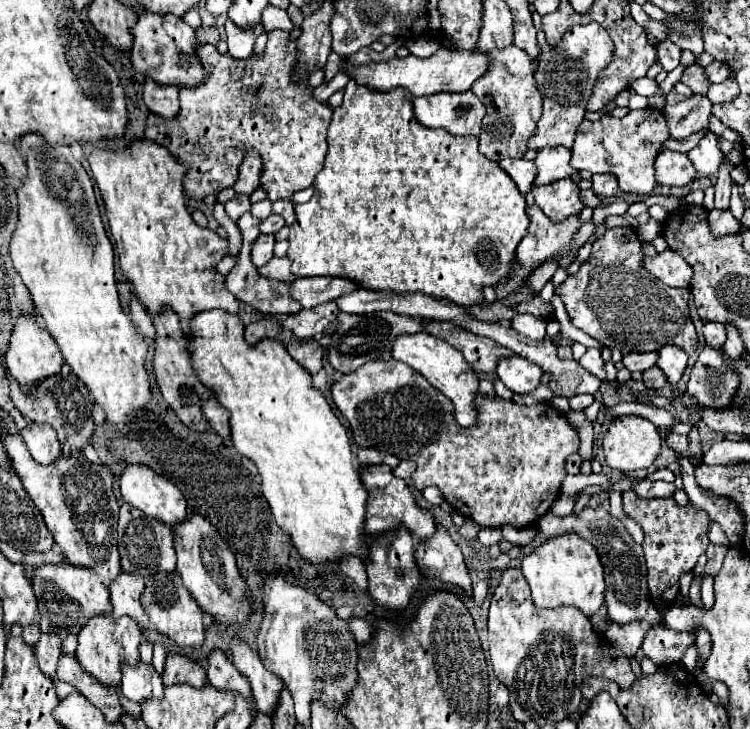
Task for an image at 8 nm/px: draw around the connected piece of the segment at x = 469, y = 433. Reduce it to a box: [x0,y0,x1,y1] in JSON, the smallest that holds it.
[332,361,580,529]

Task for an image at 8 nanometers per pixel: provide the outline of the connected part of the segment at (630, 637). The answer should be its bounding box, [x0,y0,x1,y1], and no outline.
[604,605,662,675]

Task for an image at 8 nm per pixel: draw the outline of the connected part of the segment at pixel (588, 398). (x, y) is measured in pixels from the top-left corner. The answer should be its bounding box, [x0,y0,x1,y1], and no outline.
[570,395,594,411]

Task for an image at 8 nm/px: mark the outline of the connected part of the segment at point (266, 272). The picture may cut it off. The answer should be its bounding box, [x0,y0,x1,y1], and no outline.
[258,257,294,281]

